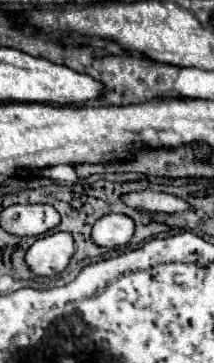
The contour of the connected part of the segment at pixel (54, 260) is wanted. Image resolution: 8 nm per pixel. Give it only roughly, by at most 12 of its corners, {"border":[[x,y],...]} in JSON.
{"border":[[70,233],[40,237],[26,251],[34,275],[64,271],[74,255]]}

